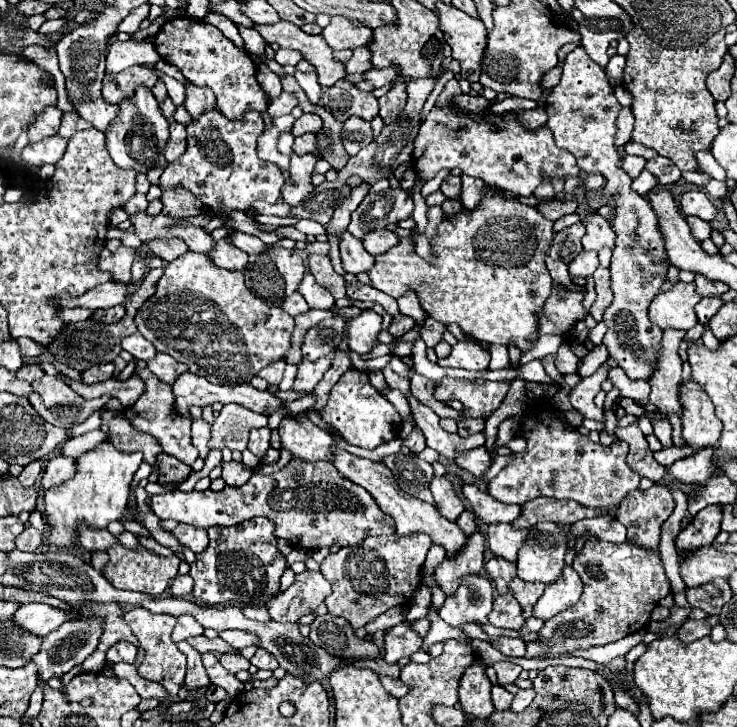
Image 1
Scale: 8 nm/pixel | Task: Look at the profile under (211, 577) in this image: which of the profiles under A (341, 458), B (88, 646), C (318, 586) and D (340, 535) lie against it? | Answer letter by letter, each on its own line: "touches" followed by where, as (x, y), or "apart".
A: apart
B: apart
C: touches (270, 598)
D: touches (249, 519)

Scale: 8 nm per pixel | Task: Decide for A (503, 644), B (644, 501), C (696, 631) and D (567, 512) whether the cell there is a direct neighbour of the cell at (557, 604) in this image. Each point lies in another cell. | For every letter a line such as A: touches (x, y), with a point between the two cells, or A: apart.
A: apart
B: apart
C: apart
D: apart

